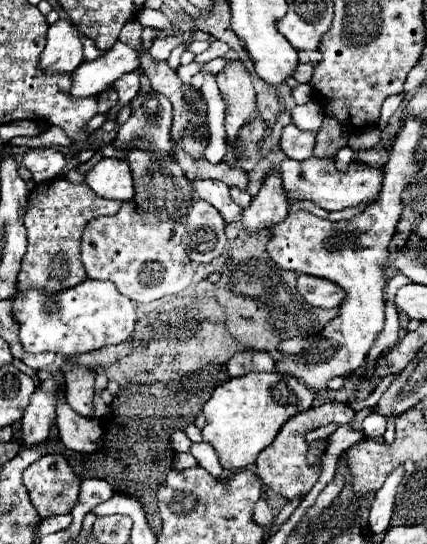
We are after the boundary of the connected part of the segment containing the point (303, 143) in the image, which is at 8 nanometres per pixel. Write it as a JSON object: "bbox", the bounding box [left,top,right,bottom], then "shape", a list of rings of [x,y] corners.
{"bbox":[280,124,316,160],"shape":[[[288,124],[282,130],[280,148],[282,152],[292,160],[306,160],[312,156],[316,146],[316,134],[314,132],[302,132],[294,124]]]}

